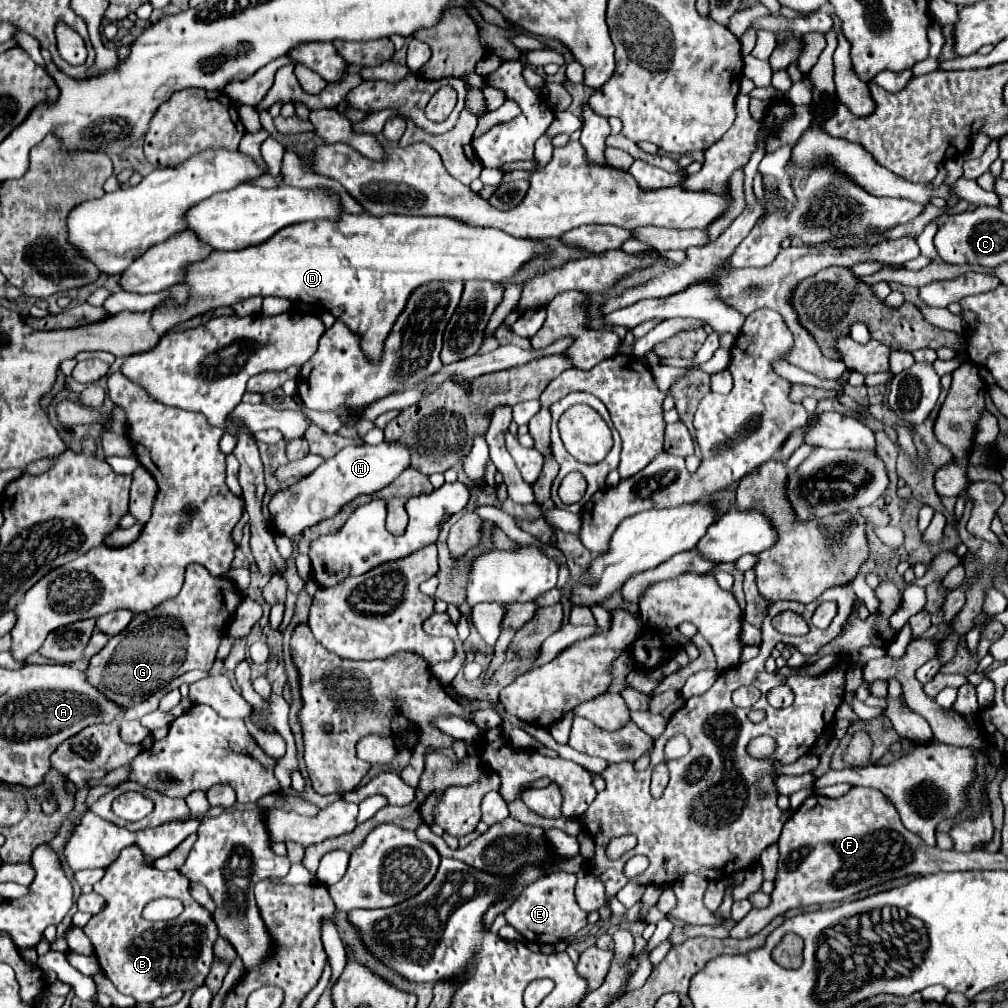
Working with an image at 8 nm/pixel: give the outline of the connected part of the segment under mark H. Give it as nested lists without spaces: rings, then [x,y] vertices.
[[[380,443],[376,447],[348,445],[308,477],[272,495],[268,503],[270,529],[286,537],[300,535],[308,525],[312,527],[322,519],[334,517],[344,505],[348,505],[358,495],[376,493],[382,487],[390,485],[408,465],[410,465],[410,453],[402,443]]]

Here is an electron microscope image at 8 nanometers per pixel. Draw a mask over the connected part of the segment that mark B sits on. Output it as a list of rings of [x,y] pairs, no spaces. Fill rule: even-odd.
[[[134,845],[126,847],[118,861],[93,886],[104,897],[106,905],[86,923],[84,933],[94,945],[104,975],[120,993],[132,995],[136,1003],[142,1003],[202,985],[214,961],[212,945],[218,939],[218,929],[208,909],[192,899],[190,881],[180,871],[160,871],[144,861],[142,851],[134,849]],[[158,897],[180,899],[184,903],[182,915],[174,921],[146,921],[142,911]]]

